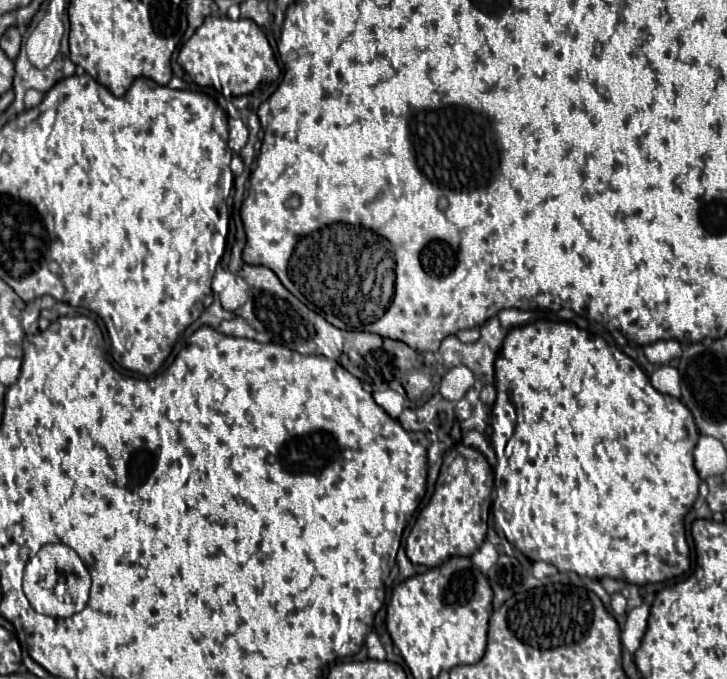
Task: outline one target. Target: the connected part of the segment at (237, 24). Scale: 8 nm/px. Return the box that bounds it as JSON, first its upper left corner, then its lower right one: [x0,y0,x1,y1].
[178,16,281,98]

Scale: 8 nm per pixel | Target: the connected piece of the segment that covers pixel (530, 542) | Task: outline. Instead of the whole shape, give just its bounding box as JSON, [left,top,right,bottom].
[490,320,700,584]

